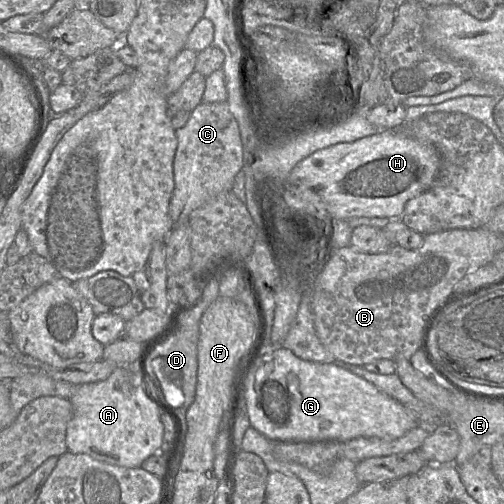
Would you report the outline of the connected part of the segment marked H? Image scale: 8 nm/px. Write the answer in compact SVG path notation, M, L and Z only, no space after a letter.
M402 128L397 130L380 130L379 133L373 136L367 136L358 139L354 142L349 143L338 143L327 148L323 148L315 151L308 157L301 160L290 172L286 182L284 184L303 184L306 187L312 188L322 199L325 204L328 214L333 220L348 220L350 218L360 218L360 217L400 217L404 211L406 203L412 198L420 195L421 193L428 190L435 179L437 178L440 171L440 156L438 151L430 144L417 141L409 136L402 133Z

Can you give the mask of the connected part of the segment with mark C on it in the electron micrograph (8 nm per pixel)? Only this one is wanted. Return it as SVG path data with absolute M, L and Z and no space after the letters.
M226 101L197 105L187 123L176 130L177 148L173 160L174 190L169 204L172 222L188 223L190 213L224 191L231 191L236 175L244 166L239 127Z

